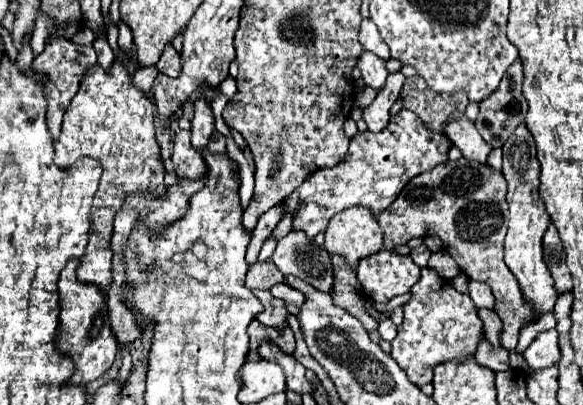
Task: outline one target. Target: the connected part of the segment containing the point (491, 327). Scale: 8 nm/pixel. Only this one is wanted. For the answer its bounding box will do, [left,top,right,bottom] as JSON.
[479,309,503,349]

